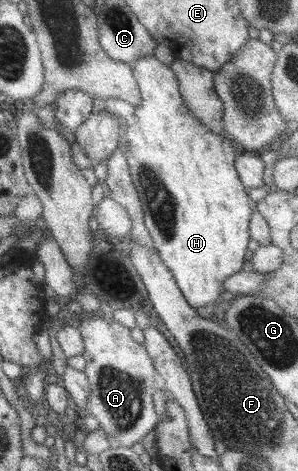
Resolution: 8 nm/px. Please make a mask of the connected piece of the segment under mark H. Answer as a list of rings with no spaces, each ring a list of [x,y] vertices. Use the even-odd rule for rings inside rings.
[[[148,55],[148,57],[142,57],[142,59],[136,59],[134,63],[130,64],[132,72],[134,73],[135,80],[137,81],[140,93],[141,102],[140,105],[135,106],[134,117],[135,123],[130,126],[125,124],[123,127],[123,134],[126,136],[127,151],[125,156],[133,186],[136,193],[140,198],[140,206],[142,206],[143,220],[152,238],[153,244],[160,259],[164,262],[164,265],[170,269],[180,291],[184,294],[186,301],[194,308],[212,306],[214,309],[218,309],[220,312],[221,300],[220,295],[225,292],[222,282],[235,273],[242,271],[242,265],[244,265],[244,259],[246,259],[246,250],[248,249],[248,243],[250,243],[249,234],[249,221],[250,216],[254,213],[254,204],[251,202],[250,196],[247,194],[247,187],[240,181],[235,168],[235,156],[238,153],[238,147],[232,144],[229,138],[218,135],[211,132],[203,123],[198,121],[196,116],[189,110],[186,105],[185,99],[179,90],[179,81],[174,76],[172,69],[169,66],[164,65],[154,56]]]

